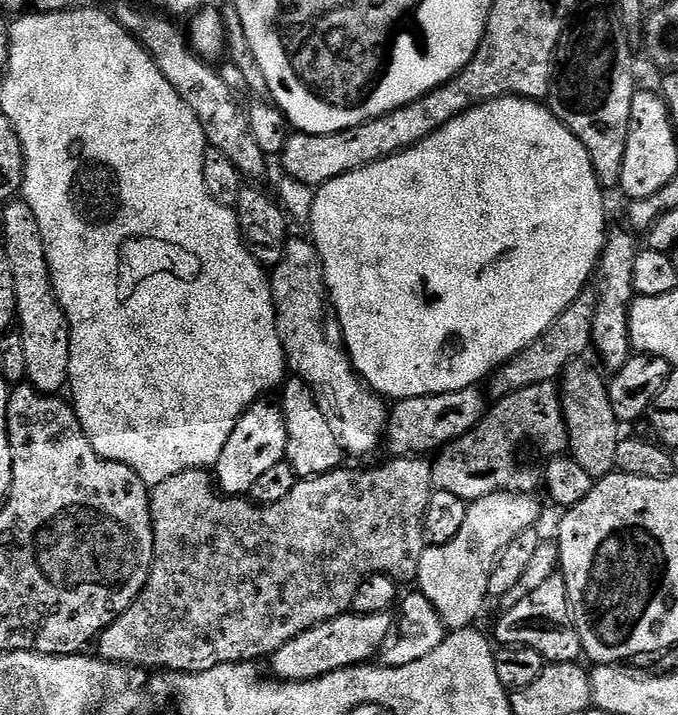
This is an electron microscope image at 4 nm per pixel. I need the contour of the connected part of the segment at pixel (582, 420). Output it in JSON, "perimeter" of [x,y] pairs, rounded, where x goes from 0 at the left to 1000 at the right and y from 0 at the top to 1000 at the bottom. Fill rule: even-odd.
{"perimeter":[[[848,503],[826,530],[832,587],[836,590],[839,636],[881,671],[907,659],[914,592],[900,568],[895,533],[861,503]]]}

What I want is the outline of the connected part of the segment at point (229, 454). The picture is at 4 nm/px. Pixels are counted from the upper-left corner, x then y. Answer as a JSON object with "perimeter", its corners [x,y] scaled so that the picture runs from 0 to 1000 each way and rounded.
{"perimeter":[[[385,557],[370,565],[357,585],[351,585],[351,596],[345,596],[339,613],[333,613],[333,624],[327,624],[327,635],[322,635],[322,646],[316,650],[316,670],[329,692],[364,695],[386,663],[422,643],[422,585],[412,564],[401,561],[400,565],[398,561],[400,558]]]}

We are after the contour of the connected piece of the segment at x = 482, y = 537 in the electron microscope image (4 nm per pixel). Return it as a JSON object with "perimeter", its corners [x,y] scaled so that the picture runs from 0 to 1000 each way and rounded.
{"perimeter":[[[730,688],[709,699],[695,701],[687,713],[687,730],[676,740],[676,748],[664,752],[652,764],[627,765],[622,780],[617,786],[617,803],[612,815],[617,827],[636,842],[640,853],[649,862],[656,880],[677,881],[698,877],[702,866],[714,856],[714,843],[723,839],[720,821],[723,820],[723,803],[746,764],[770,747],[770,741],[791,738],[791,726],[796,722],[796,705],[789,692],[777,688]]]}

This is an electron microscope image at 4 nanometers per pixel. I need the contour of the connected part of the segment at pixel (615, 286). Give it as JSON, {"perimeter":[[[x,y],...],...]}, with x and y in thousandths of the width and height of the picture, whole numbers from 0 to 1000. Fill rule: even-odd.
{"perimeter":[[[916,316],[904,324],[901,320],[895,326],[891,351],[885,355],[885,368],[879,371],[876,382],[879,432],[873,457],[873,487],[885,497],[885,503],[897,513],[898,522],[917,517],[917,512],[923,512],[923,506],[935,495],[932,474],[926,466],[926,446],[932,422],[940,415],[935,406],[935,366],[941,351],[937,333],[940,334],[925,317]]]}

